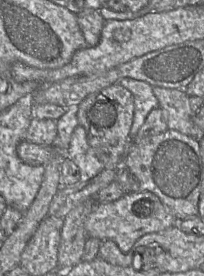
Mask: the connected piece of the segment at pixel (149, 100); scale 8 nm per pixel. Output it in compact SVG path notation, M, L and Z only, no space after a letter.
M124 78L119 83L133 94L135 100L134 119L130 130L132 139L138 133L148 114L159 107L159 102L153 92L153 86L145 81Z

